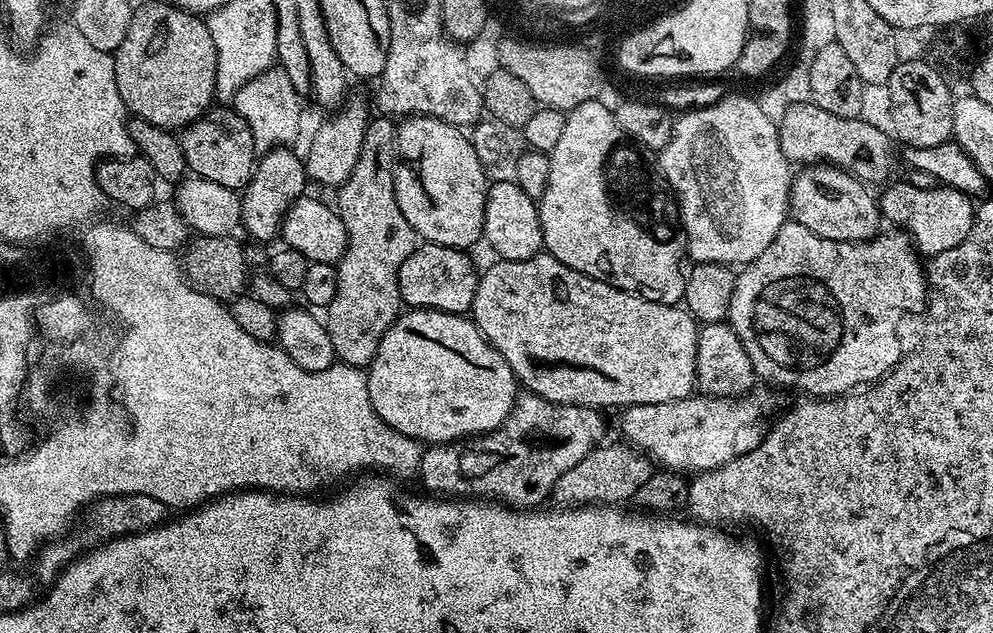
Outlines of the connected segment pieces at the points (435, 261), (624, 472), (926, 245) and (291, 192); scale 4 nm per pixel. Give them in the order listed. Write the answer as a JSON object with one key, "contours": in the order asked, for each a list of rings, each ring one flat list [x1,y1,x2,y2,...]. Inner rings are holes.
{"contours":[[[421,243,402,262,402,270,398,270,398,290,400,299,409,309,433,308,439,312,467,313,474,302,478,268,472,265,467,251,442,246,441,244]],[[627,443,612,444,609,448,593,448,578,466,570,466,551,490,550,496,560,506,616,506,620,500,631,501,636,491,652,477,654,464,641,449]],[[907,182,892,184,884,193,879,193,880,215,889,225,903,230,912,237,913,245,921,257,931,258,946,250,954,250,970,234,974,215,973,197,958,189,935,186,930,189,915,189]],[[279,146,263,153,255,161,252,177,242,189,240,197,240,222,243,231,248,231,256,240,272,240,280,236,280,226,288,207,305,195,304,184,309,183,308,173,304,171,303,159,292,153,288,146]]]}

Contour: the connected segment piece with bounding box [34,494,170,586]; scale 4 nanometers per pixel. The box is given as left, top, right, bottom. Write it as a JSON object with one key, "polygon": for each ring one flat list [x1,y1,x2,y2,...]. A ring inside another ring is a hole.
{"polygon":[[126,494,125,496,101,495,96,509,84,520,84,529,73,536,53,539,39,549,35,557,36,572,44,586,50,586,56,577,85,550,91,550,101,542,107,542,118,536,132,536,135,532,145,532,156,528,169,519,170,510,158,498,150,498,150,494]]}

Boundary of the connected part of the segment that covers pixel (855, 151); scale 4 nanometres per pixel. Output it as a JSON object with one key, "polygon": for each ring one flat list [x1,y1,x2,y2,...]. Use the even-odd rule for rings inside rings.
{"polygon":[[812,101,790,104,778,123,779,148,789,163,829,163,850,172,867,184,885,178,894,158,891,135,885,130,864,122,863,117,841,118,830,111,822,110]]}

